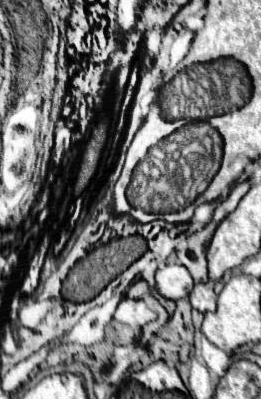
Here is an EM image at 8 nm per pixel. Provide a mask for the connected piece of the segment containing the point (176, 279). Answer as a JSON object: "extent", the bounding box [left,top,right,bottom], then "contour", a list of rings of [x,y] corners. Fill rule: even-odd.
{"extent":[157,263,193,299],"contour":[[[173,263],[173,265],[161,265],[157,269],[157,291],[169,299],[181,299],[187,297],[189,291],[193,289],[193,277],[187,271],[187,267]]]}

